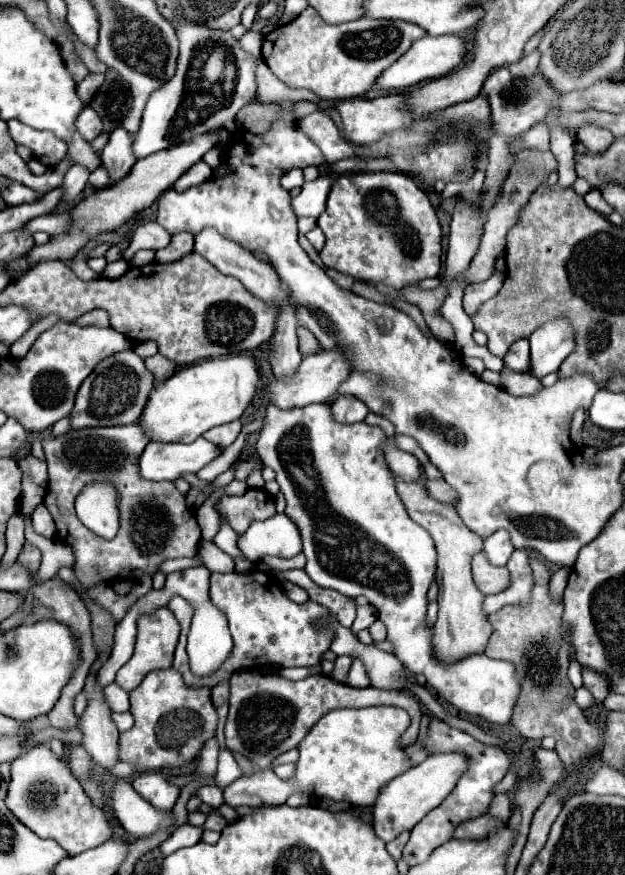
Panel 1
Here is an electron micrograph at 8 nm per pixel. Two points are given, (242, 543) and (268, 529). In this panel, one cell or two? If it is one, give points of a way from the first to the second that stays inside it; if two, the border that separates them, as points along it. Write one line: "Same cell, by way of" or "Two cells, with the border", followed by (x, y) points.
Same cell, by way of (255, 539)

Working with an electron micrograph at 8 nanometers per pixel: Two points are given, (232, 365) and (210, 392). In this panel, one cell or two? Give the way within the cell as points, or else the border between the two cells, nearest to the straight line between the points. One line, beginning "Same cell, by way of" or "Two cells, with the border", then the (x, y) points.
Same cell, by way of (219, 379)

